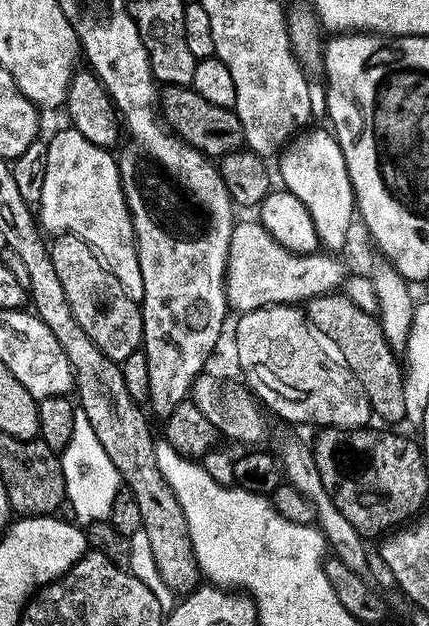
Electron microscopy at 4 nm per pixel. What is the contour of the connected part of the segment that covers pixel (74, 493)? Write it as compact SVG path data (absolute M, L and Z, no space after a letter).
M76 411L71 439L60 456L67 487L65 498L69 508L72 507L73 518L82 525L107 520L112 514L114 497L121 490L122 480L109 455L99 444L84 411Z

